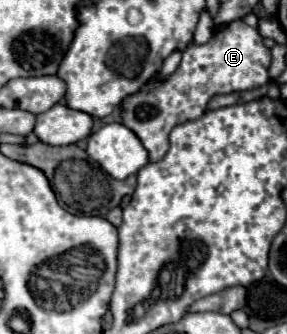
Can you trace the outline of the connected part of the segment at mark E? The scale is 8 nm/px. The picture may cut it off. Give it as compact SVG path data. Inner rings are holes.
M233 21L213 31L213 37L205 45L191 43L177 71L167 83L151 81L139 93L123 101L123 123L129 127L149 153L149 161L155 163L165 157L169 149L169 133L173 127L199 119L207 109L207 101L219 93L247 91L267 83L267 71L271 65L271 53L263 45L263 37L243 21Z

